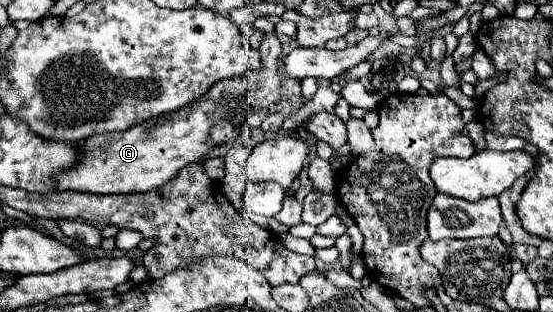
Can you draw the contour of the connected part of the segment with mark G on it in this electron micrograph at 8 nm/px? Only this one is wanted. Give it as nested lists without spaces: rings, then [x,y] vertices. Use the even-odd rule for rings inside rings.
[[[267,33],[259,46],[261,54],[261,69],[249,69],[247,73],[243,73],[241,77],[233,77],[233,79],[223,79],[219,83],[215,83],[207,93],[203,93],[199,99],[195,99],[191,105],[177,109],[175,113],[167,113],[163,117],[151,117],[147,121],[143,121],[143,125],[133,125],[131,129],[123,131],[123,133],[103,133],[103,135],[95,135],[89,137],[83,145],[85,155],[81,159],[81,163],[75,169],[63,171],[57,177],[57,187],[59,191],[65,189],[73,189],[73,191],[85,191],[85,193],[147,193],[149,189],[157,189],[163,187],[167,181],[175,179],[179,175],[179,169],[183,169],[189,163],[199,163],[201,159],[205,159],[205,155],[213,149],[213,141],[211,141],[211,129],[223,119],[231,119],[237,111],[245,111],[245,115],[249,117],[255,111],[261,109],[269,109],[269,105],[277,103],[281,97],[281,43],[277,41],[277,37],[273,33]]]

